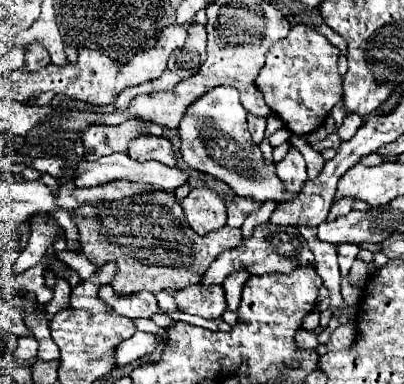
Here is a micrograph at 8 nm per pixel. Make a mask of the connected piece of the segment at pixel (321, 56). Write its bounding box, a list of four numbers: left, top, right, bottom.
[257,23,343,135]

